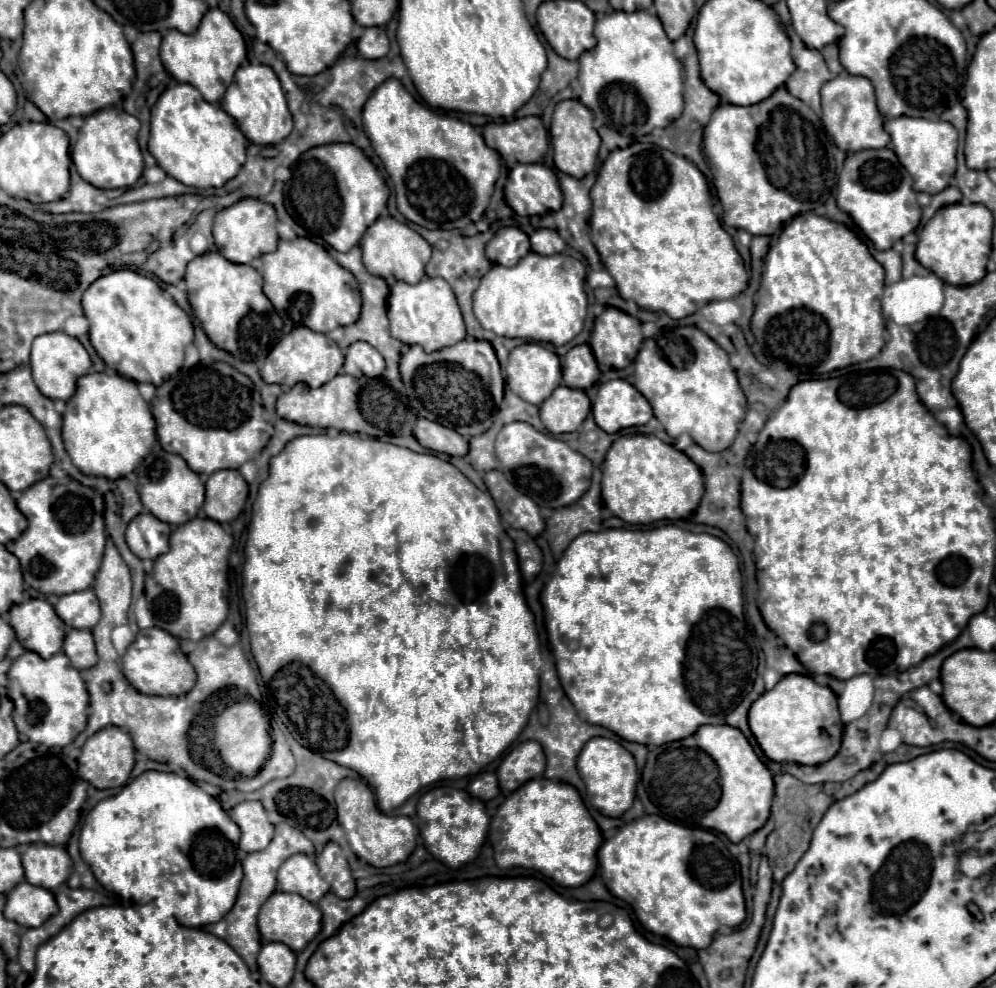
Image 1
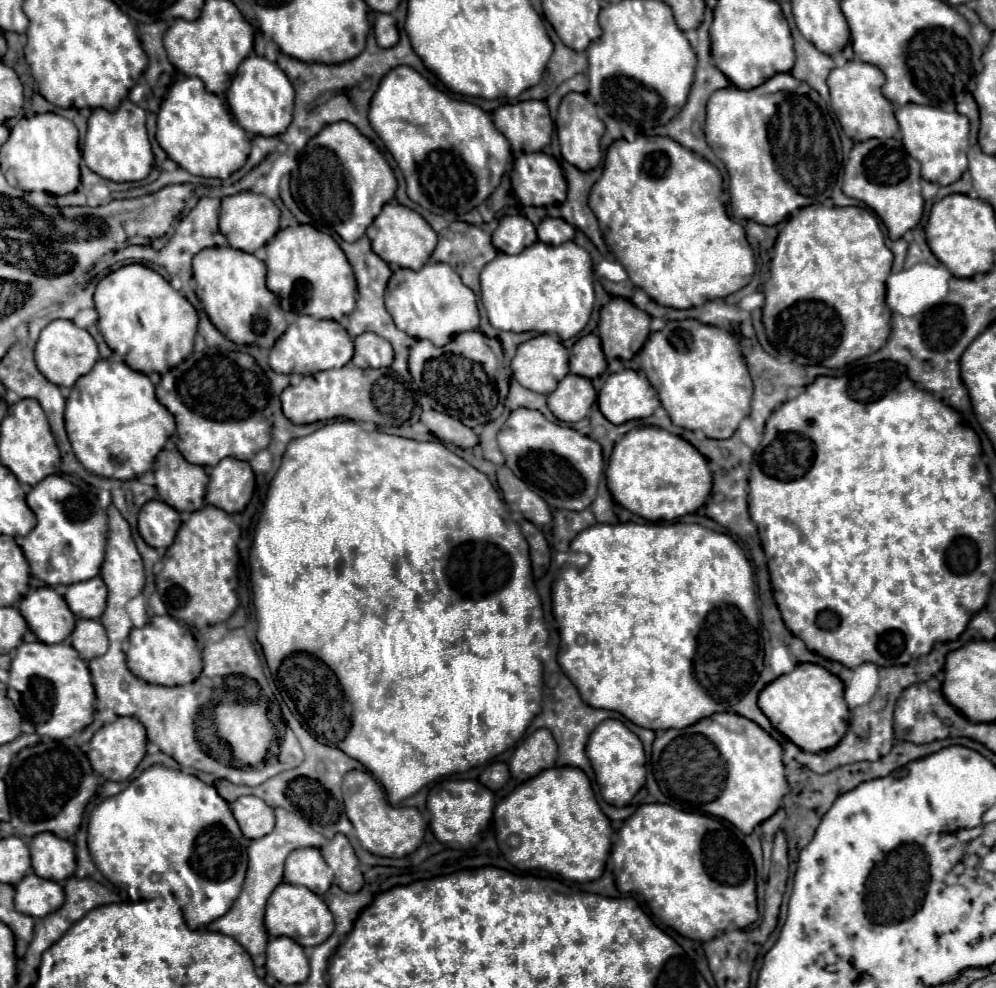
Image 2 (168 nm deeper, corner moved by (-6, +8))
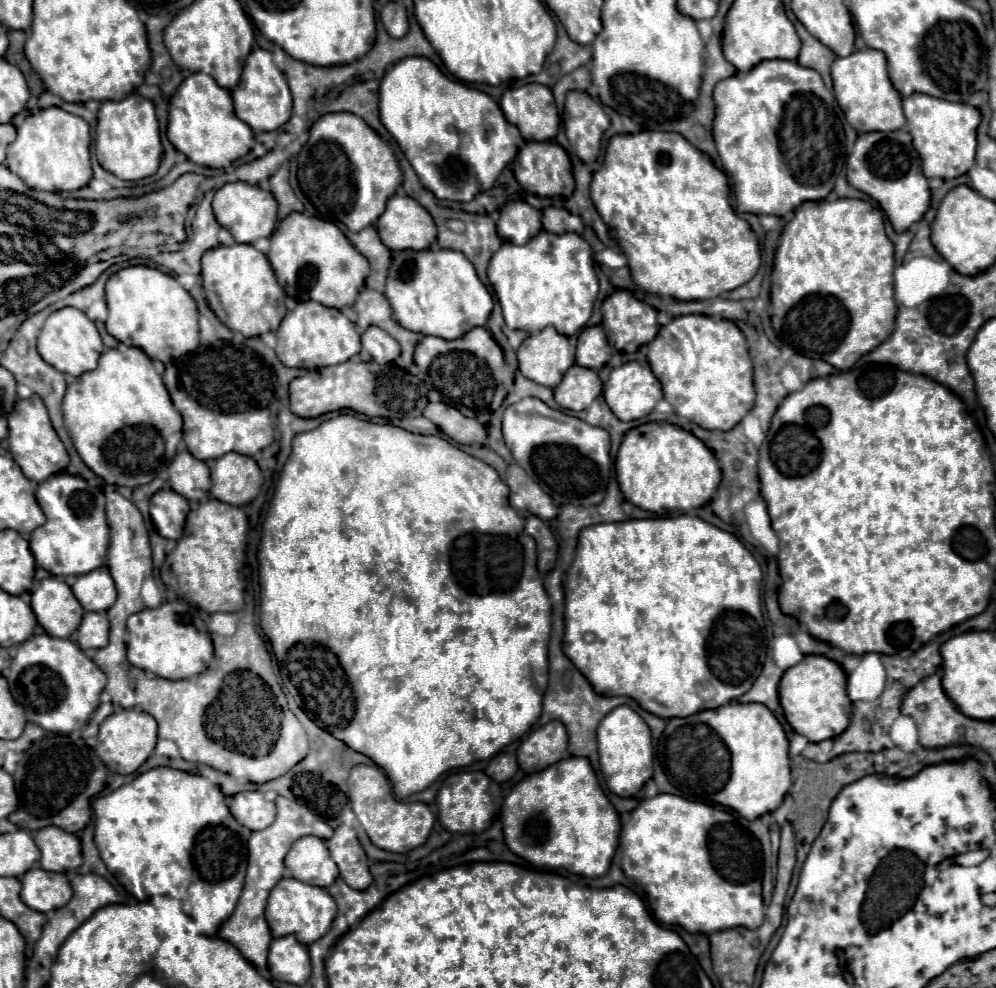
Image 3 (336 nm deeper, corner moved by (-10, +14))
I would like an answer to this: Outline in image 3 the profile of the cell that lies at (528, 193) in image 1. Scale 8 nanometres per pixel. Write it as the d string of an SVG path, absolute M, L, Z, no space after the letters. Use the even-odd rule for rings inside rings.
M526 142L514 164L512 164L514 176L520 182L520 186L536 196L572 196L574 190L574 178L572 178L572 166L570 166L570 158L566 154L566 150L560 144L554 142Z

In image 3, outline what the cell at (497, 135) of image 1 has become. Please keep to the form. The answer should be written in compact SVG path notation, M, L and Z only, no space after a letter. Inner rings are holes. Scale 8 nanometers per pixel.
M544 84L508 88L500 100L510 124L516 124L526 140L552 140L560 126L552 90Z

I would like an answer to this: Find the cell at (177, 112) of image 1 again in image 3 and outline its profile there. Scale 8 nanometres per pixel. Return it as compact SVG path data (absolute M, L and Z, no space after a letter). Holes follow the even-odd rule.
M204 72L190 74L172 96L168 140L176 150L186 154L188 160L208 168L228 168L254 146L252 128L234 114L230 92L220 88L214 78Z

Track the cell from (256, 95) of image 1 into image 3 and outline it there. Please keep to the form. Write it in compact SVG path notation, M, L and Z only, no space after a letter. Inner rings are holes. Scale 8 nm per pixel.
M254 48L248 54L240 84L232 90L232 100L234 100L236 116L244 120L252 130L258 130L258 132L278 130L282 124L288 122L292 112L292 96L284 74L276 68L272 54L268 50Z

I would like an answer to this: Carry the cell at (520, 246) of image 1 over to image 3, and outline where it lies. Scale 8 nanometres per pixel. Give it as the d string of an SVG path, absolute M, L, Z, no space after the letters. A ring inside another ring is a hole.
M514 200L500 210L498 236L514 244L526 244L542 230L542 214L524 200Z

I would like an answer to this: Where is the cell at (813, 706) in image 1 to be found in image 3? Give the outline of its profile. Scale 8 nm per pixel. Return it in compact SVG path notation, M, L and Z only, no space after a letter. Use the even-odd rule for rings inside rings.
M808 654L800 664L784 672L780 680L780 704L788 724L810 742L836 738L850 724L852 702L846 694L846 672L840 668L840 664L826 656Z

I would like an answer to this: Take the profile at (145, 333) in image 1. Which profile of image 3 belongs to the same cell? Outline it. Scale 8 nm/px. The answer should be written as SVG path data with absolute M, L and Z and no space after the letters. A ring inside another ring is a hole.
M130 266L110 276L106 282L106 302L108 302L108 320L106 330L120 342L128 346L142 348L150 358L158 358L164 364L178 360L198 348L198 308L194 298L178 284L170 274L148 266Z

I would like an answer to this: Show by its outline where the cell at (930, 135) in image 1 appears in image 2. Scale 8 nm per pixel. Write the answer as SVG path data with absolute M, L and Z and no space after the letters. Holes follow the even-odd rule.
M908 104L896 108L896 120L902 132L902 144L906 152L922 164L922 178L928 182L938 182L940 186L948 186L956 182L968 166L968 118L958 112L944 112L934 106Z

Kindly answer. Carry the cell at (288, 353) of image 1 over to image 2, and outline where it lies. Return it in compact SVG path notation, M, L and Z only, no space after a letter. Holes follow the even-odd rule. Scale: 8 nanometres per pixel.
M298 316L296 322L290 324L288 330L276 340L274 348L270 350L268 362L270 368L280 374L314 374L322 370L342 368L344 364L350 362L352 354L354 354L352 338L338 322Z

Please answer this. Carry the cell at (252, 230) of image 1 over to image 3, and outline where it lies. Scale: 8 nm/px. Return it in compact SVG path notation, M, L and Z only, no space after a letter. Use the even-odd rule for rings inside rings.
M246 182L224 184L220 190L216 190L214 200L212 200L212 210L214 210L218 224L222 228L226 228L236 238L236 242L242 242L242 244L252 244L258 238L270 236L278 222L274 196L262 188L246 184Z

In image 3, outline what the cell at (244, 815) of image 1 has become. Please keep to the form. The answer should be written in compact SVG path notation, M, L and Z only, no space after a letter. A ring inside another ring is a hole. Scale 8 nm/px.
M240 792L230 798L232 816L250 830L264 830L276 818L276 806L262 792Z

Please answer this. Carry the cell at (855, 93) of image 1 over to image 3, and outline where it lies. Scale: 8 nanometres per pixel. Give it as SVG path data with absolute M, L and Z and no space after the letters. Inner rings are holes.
M856 50L846 58L836 58L832 64L832 80L834 80L834 96L844 108L848 124L858 132L892 132L906 126L906 118L902 112L900 92L892 86L886 68L886 56L880 50Z

